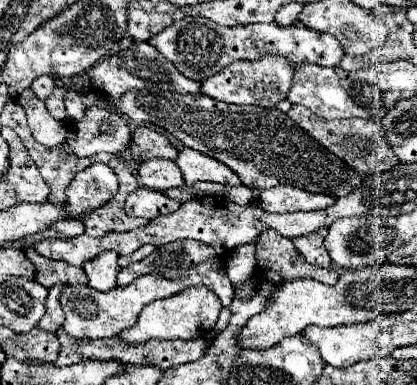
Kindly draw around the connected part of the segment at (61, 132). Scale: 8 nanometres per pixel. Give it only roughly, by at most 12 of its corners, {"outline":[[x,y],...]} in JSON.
{"outline":[[31,89],[17,103],[27,111],[33,137],[47,147],[63,145],[67,125],[51,117]]}

